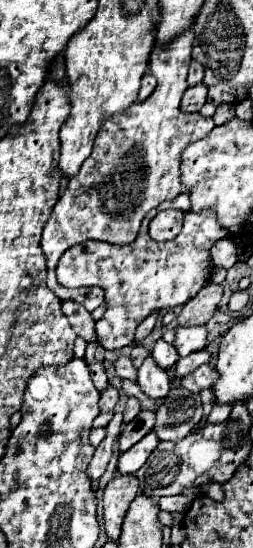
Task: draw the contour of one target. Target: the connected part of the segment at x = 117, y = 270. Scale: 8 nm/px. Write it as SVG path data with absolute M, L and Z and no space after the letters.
M180 194L172 202L162 202L156 206L156 210L146 214L144 224L150 224L152 216L166 208L178 208L186 212L184 226L174 240L154 242L148 236L148 226L142 226L136 242L132 244L116 246L106 242L82 242L72 246L72 250L66 250L58 262L56 274L62 286L100 286L106 292L106 312L96 322L96 334L98 342L108 350L132 344L136 326L152 310L182 306L192 296L196 296L210 278L208 250L216 240L226 236L224 226L216 222L216 214L210 210L192 214L188 194Z

